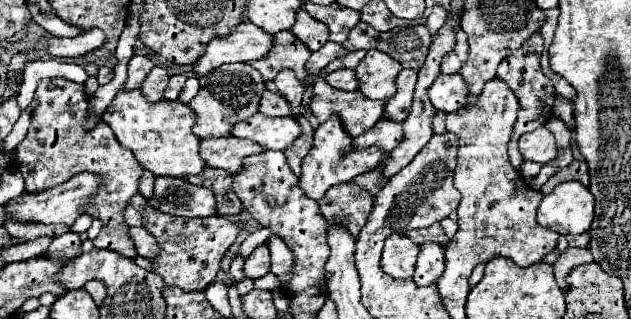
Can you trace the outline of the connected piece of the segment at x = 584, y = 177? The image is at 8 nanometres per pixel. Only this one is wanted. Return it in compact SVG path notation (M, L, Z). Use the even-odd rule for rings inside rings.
M572 161L568 167L564 167L564 169L560 169L558 173L554 173L544 185L542 185L542 189L540 189L540 193L542 195L548 195L548 193L552 193L552 189L556 187L556 185L560 185L560 183L564 183L564 181L572 181L572 179L576 179L576 181L580 181L582 185L586 185L588 187L588 163L586 161Z

